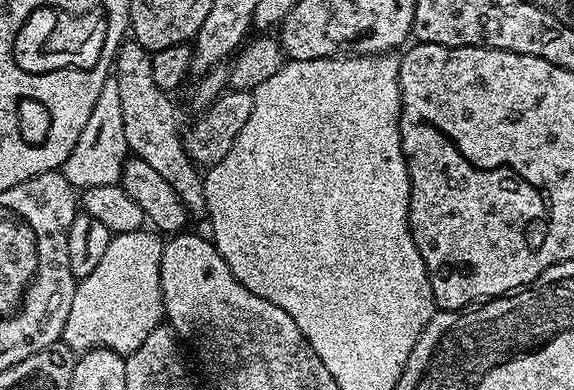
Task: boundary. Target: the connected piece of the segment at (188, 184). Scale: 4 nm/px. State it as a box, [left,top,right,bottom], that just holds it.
[113,41,207,215]

